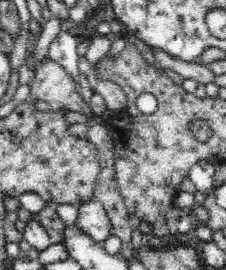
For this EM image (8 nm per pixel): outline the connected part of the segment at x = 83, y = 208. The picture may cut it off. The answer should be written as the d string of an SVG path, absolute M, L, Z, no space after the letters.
M94 196L88 200L82 200L76 204L78 215L75 221L76 227L90 235L96 242L103 242L111 230L109 216L107 215L104 205Z

